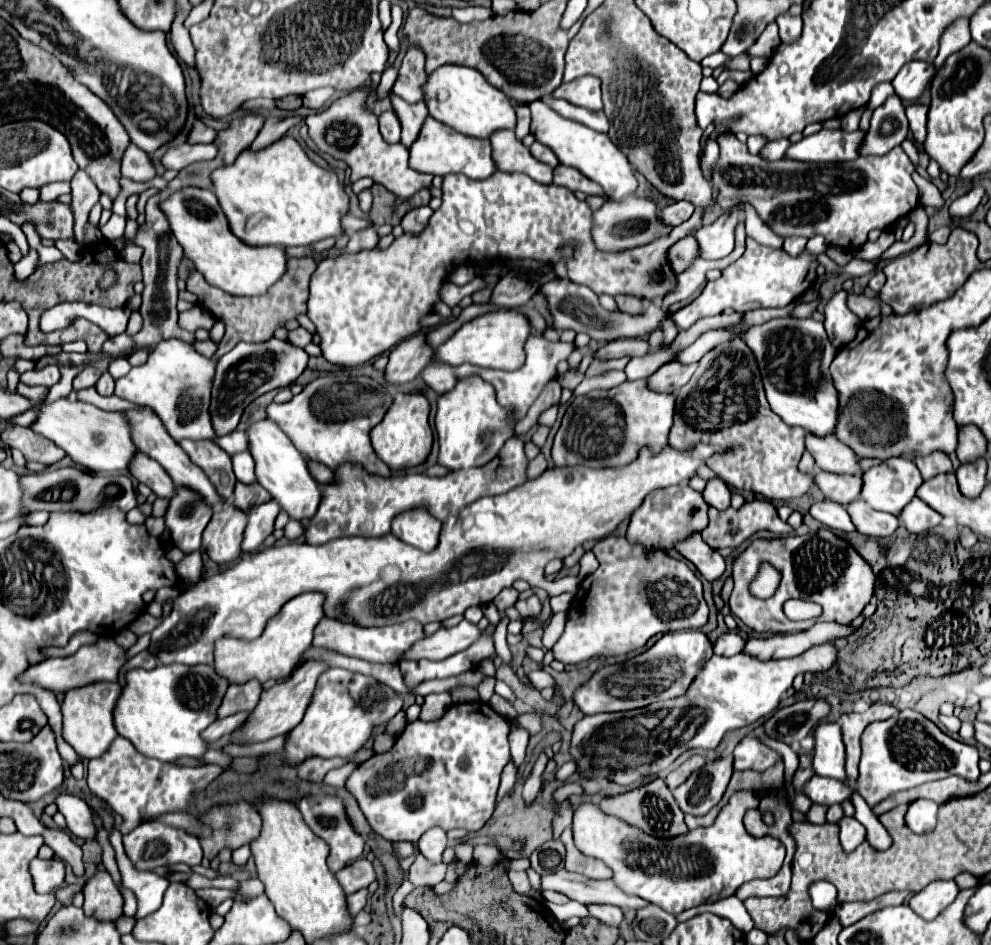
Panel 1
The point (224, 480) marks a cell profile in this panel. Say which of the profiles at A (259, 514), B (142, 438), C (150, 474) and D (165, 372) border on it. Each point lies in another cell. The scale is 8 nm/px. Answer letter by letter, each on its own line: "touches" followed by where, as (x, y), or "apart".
A: apart
B: touches (201, 469)
C: apart
D: touches (194, 440)

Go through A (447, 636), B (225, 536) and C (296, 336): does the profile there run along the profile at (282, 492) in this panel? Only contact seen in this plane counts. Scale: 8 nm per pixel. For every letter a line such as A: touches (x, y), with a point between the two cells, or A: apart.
A: apart
B: apart
C: apart

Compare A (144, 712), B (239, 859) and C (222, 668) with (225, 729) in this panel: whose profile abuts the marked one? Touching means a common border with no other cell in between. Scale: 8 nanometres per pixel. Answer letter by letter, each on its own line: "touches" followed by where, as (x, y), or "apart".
A: touches (203, 729)
B: apart
C: apart

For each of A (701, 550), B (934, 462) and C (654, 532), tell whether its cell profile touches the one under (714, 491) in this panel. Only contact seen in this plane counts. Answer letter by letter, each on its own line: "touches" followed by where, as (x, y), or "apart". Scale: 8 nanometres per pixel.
A: apart
B: apart
C: touches (704, 498)

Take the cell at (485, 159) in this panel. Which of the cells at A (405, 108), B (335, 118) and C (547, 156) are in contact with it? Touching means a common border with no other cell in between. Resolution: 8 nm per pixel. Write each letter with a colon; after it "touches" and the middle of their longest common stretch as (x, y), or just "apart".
A: touches (419, 130)
B: touches (415, 169)
C: apart

